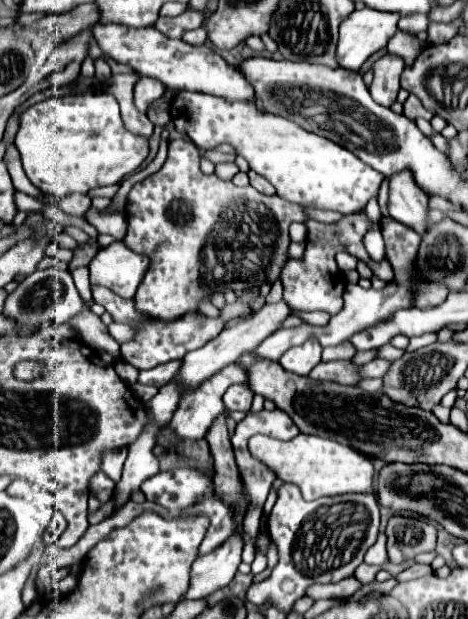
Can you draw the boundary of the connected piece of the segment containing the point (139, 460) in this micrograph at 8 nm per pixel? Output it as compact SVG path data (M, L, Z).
M147 426L147 430L139 436L139 440L129 446L129 456L123 468L121 482L115 486L117 506L127 502L135 488L139 488L147 478L159 472L157 458L153 456L153 446L155 446L155 428Z

